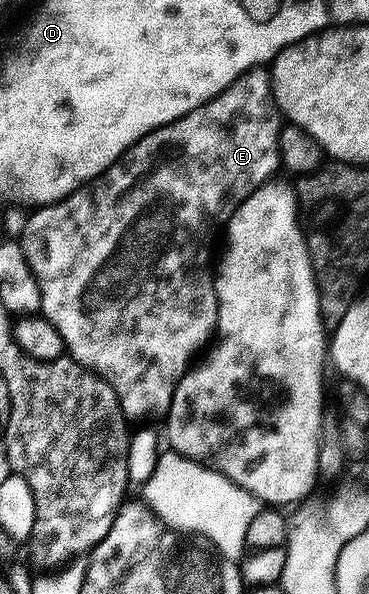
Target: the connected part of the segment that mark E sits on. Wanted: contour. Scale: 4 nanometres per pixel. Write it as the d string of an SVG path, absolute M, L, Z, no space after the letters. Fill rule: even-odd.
M252 71L237 73L215 93L206 95L189 109L183 109L171 118L170 125L176 128L173 133L160 133L157 137L144 135L133 141L131 145L127 145L105 169L93 177L89 185L79 189L72 197L66 198L62 204L41 213L27 226L29 229L24 234L21 232L16 238L18 258L20 257L24 273L36 284L33 285L34 292L42 299L44 321L53 325L72 344L74 364L80 374L107 394L113 409L120 417L127 444L133 450L156 448L159 450L161 448L159 445L163 446L167 442L172 404L176 393L180 390L180 385L190 372L188 360L208 340L209 342L213 340L212 328L217 328L218 325L218 301L214 296L213 286L212 289L208 286L208 269L204 266L204 252L208 249L208 240L211 239L216 224L227 215L228 208L232 205L232 197L237 197L240 201L245 200L244 202L255 197L260 185L274 168L272 157L281 156L284 140L289 133L293 132L294 126L287 110L282 106L277 94L269 86L268 89L264 86L263 79L255 77Z

